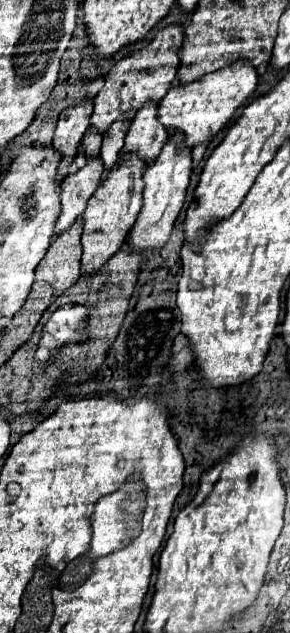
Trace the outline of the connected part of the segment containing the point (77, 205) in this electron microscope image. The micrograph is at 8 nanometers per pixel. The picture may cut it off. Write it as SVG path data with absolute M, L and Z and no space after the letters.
M87 157L87 163L83 169L79 169L73 175L67 175L61 185L61 215L57 219L55 233L67 231L71 223L75 223L77 217L81 217L81 211L85 209L85 203L89 195L97 189L97 183L103 175L103 161L99 157Z

